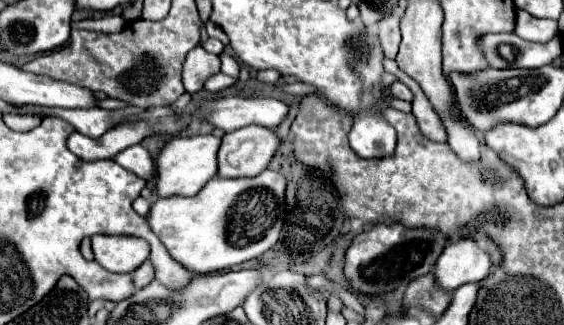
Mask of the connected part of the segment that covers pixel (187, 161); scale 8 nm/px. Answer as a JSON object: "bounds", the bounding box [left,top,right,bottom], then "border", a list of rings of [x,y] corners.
{"bounds":[155,135,221,197],"border":[[[199,135],[199,137],[173,137],[167,141],[159,153],[155,155],[155,189],[157,197],[171,195],[195,195],[211,177],[217,175],[217,149],[221,145],[221,137],[215,135]]]}

